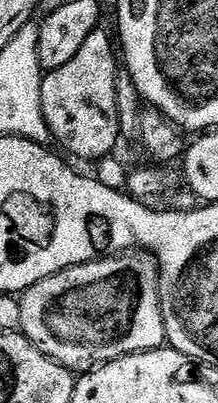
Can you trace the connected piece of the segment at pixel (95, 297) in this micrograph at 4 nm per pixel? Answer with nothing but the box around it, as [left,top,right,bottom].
[19,250,167,372]

